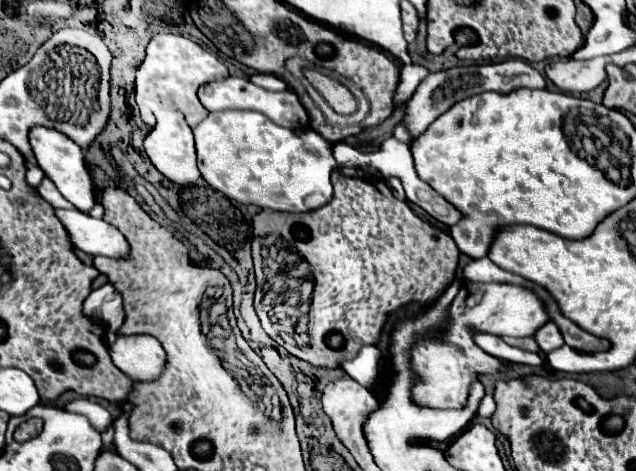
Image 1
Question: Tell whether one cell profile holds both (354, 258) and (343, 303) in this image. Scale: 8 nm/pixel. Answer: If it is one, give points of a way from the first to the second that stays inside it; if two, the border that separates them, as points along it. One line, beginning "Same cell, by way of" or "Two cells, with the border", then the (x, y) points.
Same cell, by way of (350, 279)

